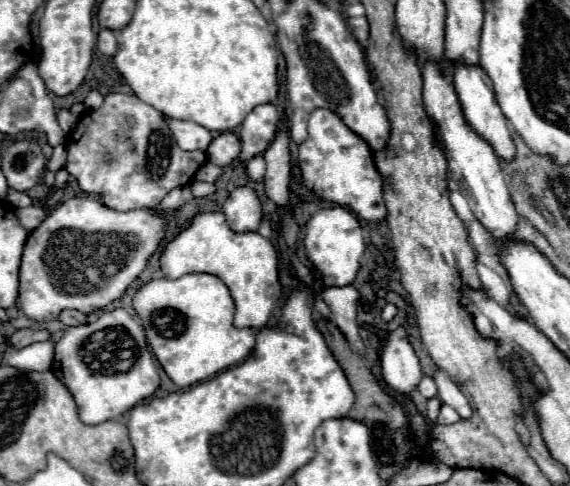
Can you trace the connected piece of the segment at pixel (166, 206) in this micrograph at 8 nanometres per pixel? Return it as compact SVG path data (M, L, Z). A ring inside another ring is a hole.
M182 186L182 188L174 188L172 192L168 192L162 200L160 200L160 204L156 206L156 208L152 208L152 212L164 212L164 210L176 210L176 208L180 208L182 204L186 204L186 202L190 202L194 198L194 194L192 194L192 190L190 190L190 186Z

